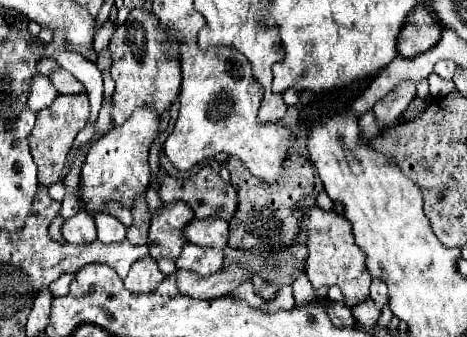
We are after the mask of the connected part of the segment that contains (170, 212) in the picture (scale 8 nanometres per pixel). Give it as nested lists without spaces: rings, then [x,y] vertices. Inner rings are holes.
[[[185,202],[165,204],[151,220],[149,228],[149,254],[157,260],[165,276],[177,270],[175,262],[181,248],[187,244],[183,228],[195,218],[193,210]]]

